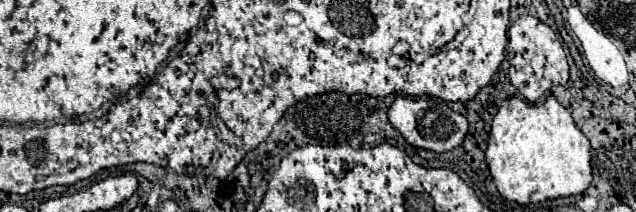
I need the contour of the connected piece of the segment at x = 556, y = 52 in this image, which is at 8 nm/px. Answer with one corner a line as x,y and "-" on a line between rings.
520,16
508,30
508,60
510,60
510,82
526,96
528,102
538,98
552,86
568,82
568,62
562,42
554,30
534,16

